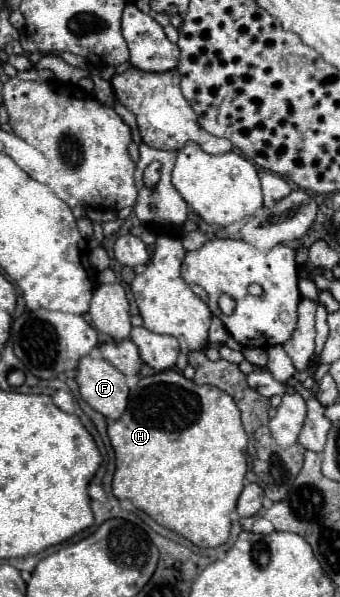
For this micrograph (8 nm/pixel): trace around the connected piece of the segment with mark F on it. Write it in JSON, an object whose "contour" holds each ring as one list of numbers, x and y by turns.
{"contour":[[85,355,79,361,77,377,81,399,107,419,119,419,127,407,129,387,125,375,109,361]]}

